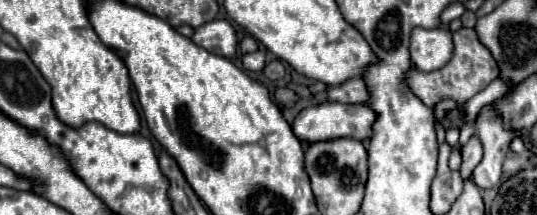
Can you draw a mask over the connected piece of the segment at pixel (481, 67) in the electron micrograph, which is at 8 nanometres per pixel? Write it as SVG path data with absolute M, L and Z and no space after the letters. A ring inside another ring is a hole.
M461 27L459 31L453 33L453 55L449 59L449 63L437 71L431 73L423 73L415 67L411 67L405 73L405 83L411 89L411 93L415 97L419 97L429 109L435 109L443 99L453 99L455 103L465 103L469 101L473 95L477 95L479 91L483 91L491 81L495 81L501 73L497 61L493 59L491 51L479 41L479 35L475 29L469 27Z

